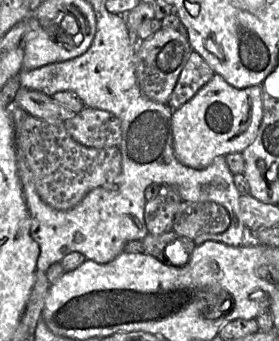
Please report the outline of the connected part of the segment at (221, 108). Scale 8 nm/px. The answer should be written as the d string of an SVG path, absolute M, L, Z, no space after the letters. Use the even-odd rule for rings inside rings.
M214 74L196 95L172 115L176 158L194 169L208 167L216 157L242 153L256 138L263 118L262 85L238 89Z

